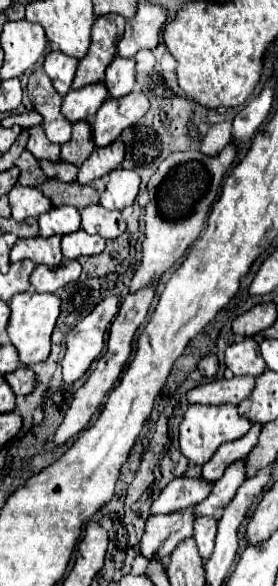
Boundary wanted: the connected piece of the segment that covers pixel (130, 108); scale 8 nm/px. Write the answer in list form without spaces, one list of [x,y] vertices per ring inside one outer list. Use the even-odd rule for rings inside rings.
[[[132,91],[124,99],[106,99],[98,109],[92,123],[92,135],[96,147],[108,147],[118,139],[118,135],[142,119],[150,103],[144,93]]]

